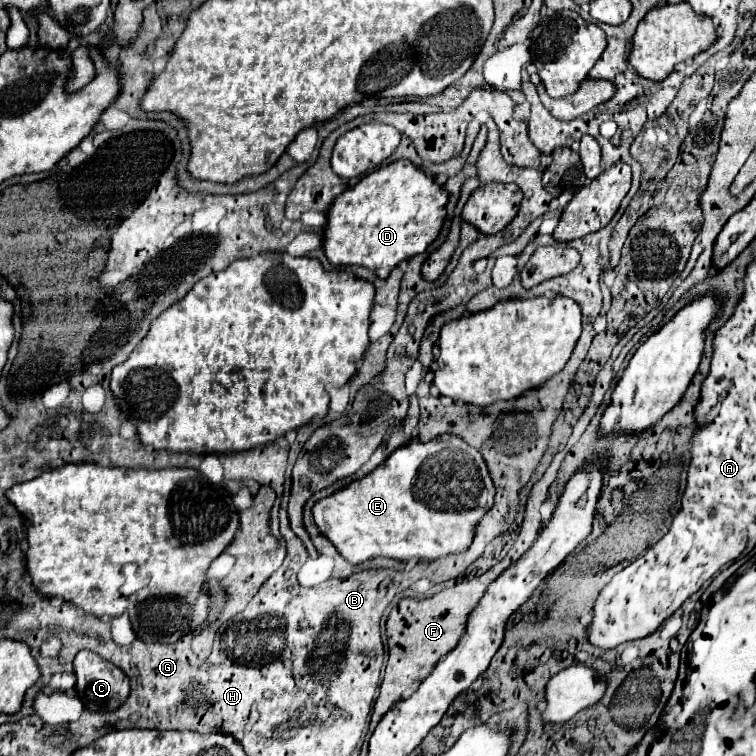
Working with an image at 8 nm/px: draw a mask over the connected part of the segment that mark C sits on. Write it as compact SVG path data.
M80 650L74 658L76 692L86 710L112 712L130 696L128 676L114 664L90 650Z

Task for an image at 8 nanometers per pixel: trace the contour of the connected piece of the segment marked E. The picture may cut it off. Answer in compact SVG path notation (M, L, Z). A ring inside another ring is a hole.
M442 434L428 444L412 442L398 448L364 478L358 478L340 492L318 500L312 508L312 516L320 532L350 564L362 564L380 556L400 562L408 562L412 558L434 562L448 554L460 554L468 550L474 540L478 522L492 508L492 504L494 482L482 454L460 440L460 436Z

